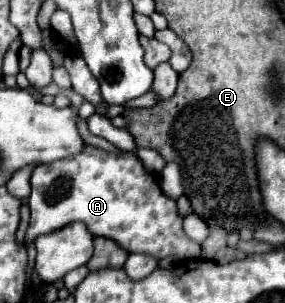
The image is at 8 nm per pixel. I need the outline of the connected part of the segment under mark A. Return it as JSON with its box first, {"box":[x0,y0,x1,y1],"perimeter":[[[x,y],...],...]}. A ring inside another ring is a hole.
{"box":[26,145,200,261],"perimeter":[[[84,145],[80,153],[68,159],[36,167],[32,173],[30,211],[26,245],[34,243],[38,235],[80,221],[94,237],[112,239],[128,253],[144,253],[154,259],[176,257],[180,261],[200,257],[200,245],[182,231],[182,217],[178,215],[176,201],[162,193],[158,177],[146,171],[136,153],[130,151],[112,153]]]}

